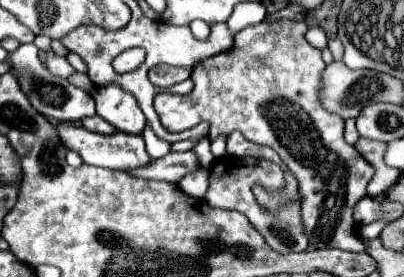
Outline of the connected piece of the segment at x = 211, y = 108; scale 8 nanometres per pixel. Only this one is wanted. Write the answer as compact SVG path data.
M281 19L271 25L263 21L245 27L235 35L233 49L195 65L191 73L195 87L191 93L188 95L159 93L154 98L154 109L162 125L172 133L191 129L201 121L209 121L211 141L221 133L229 135L231 131L239 129L245 135L245 139L275 149L299 181L299 189L303 193L301 215L303 215L303 227L307 239L317 249L335 247L343 251L365 251L365 245L359 241L359 237L353 231L351 215L355 203L363 195L367 195L365 187L371 181L375 169L361 157L361 153L355 147L345 143L341 117L337 113L327 111L321 105L319 91L321 91L321 73L325 69L325 63L321 59L321 51L305 41L305 31L307 29L303 29L303 21L289 21L289 19Z

